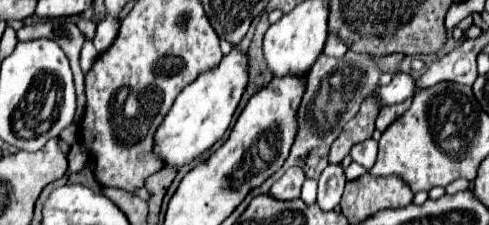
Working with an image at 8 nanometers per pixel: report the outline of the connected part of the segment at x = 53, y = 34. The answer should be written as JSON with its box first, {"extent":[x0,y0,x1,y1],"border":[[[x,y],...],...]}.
{"extent":[17,17,85,125],"border":[[[63,17],[63,19],[53,19],[53,21],[39,21],[33,25],[25,25],[17,31],[17,39],[19,41],[33,41],[33,39],[53,39],[69,57],[71,61],[71,69],[75,75],[75,93],[77,93],[77,111],[75,111],[75,125],[81,123],[83,119],[83,111],[85,111],[85,77],[81,73],[79,67],[79,51],[85,43],[81,31],[77,29],[77,25],[71,23],[71,19]]]}

